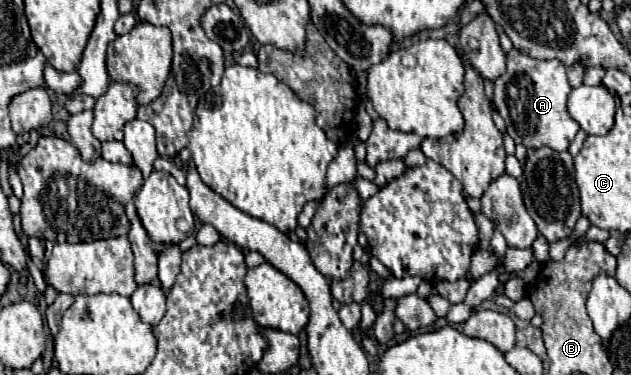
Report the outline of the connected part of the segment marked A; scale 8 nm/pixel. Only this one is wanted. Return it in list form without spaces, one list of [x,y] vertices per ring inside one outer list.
[[[519,50],[507,54],[507,70],[495,80],[495,106],[507,124],[507,134],[527,148],[549,146],[557,152],[567,150],[569,142],[581,130],[567,112],[571,86],[561,60],[537,60]]]

